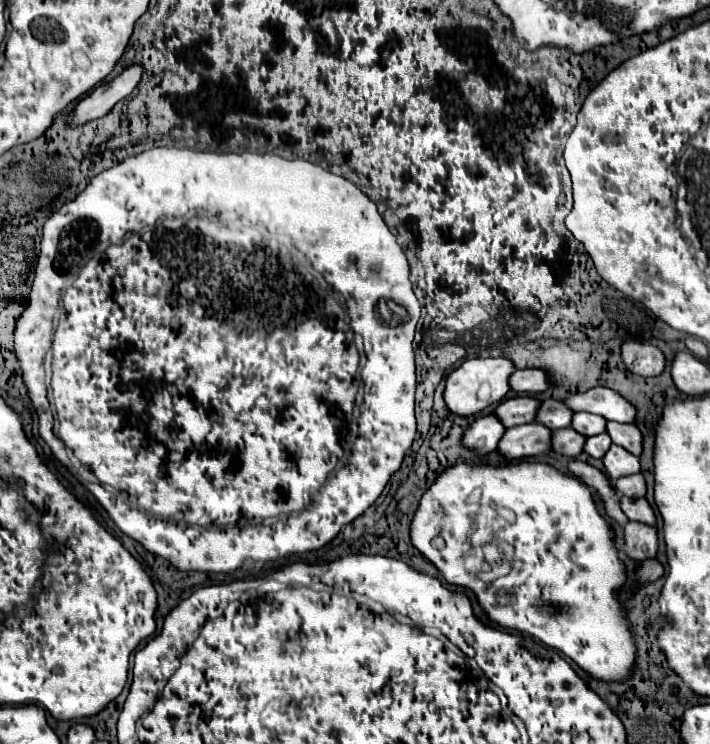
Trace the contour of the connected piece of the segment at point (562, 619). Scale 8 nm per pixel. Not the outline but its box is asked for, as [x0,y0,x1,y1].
[411,460,635,682]

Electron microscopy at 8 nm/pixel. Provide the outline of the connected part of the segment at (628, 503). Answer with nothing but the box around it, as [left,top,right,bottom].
[619,496,655,526]

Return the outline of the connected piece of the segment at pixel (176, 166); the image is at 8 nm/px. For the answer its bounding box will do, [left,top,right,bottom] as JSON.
[15,148,419,572]

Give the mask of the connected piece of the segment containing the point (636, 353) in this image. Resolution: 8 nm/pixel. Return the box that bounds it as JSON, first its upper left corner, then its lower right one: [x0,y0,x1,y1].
[621,340,665,376]

